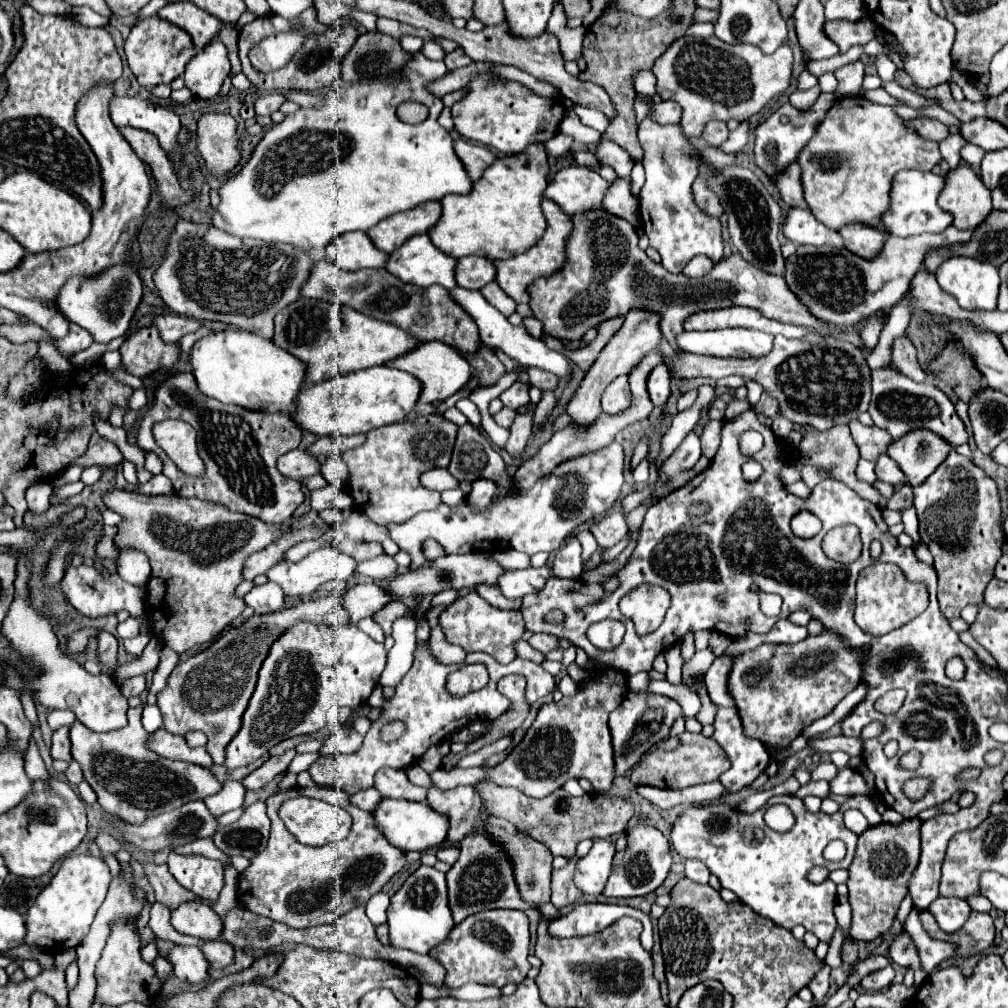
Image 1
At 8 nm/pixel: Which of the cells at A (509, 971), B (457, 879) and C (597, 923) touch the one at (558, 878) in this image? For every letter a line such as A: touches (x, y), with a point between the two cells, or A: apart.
A: apart
B: touches (555, 906)
C: touches (569, 906)

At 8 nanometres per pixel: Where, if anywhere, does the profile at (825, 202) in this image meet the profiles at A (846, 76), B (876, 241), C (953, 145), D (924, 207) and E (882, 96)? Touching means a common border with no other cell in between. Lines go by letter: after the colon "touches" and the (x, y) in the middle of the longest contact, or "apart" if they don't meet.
A: touches (849, 96)
B: touches (865, 224)
C: touches (939, 151)
D: touches (890, 188)
E: touches (875, 102)

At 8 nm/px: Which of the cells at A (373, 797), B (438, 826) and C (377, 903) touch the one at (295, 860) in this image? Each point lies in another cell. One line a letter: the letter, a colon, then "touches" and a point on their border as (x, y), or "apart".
A: touches (356, 806)
B: touches (384, 836)
C: touches (371, 896)

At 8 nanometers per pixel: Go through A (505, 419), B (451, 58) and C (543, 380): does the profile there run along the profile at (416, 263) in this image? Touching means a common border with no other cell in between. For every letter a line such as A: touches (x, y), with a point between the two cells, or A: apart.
A: apart
B: apart
C: apart

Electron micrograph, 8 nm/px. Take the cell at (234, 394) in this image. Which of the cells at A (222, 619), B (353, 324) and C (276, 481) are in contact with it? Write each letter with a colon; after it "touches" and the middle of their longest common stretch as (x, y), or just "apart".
A: apart
B: touches (293, 356)
C: touches (231, 403)

